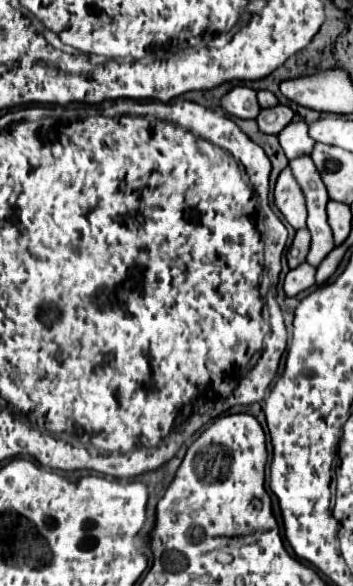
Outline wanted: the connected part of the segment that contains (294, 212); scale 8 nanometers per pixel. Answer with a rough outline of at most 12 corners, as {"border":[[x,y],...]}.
{"border":[[286,167],[274,205],[294,229],[306,227],[304,195]]}

